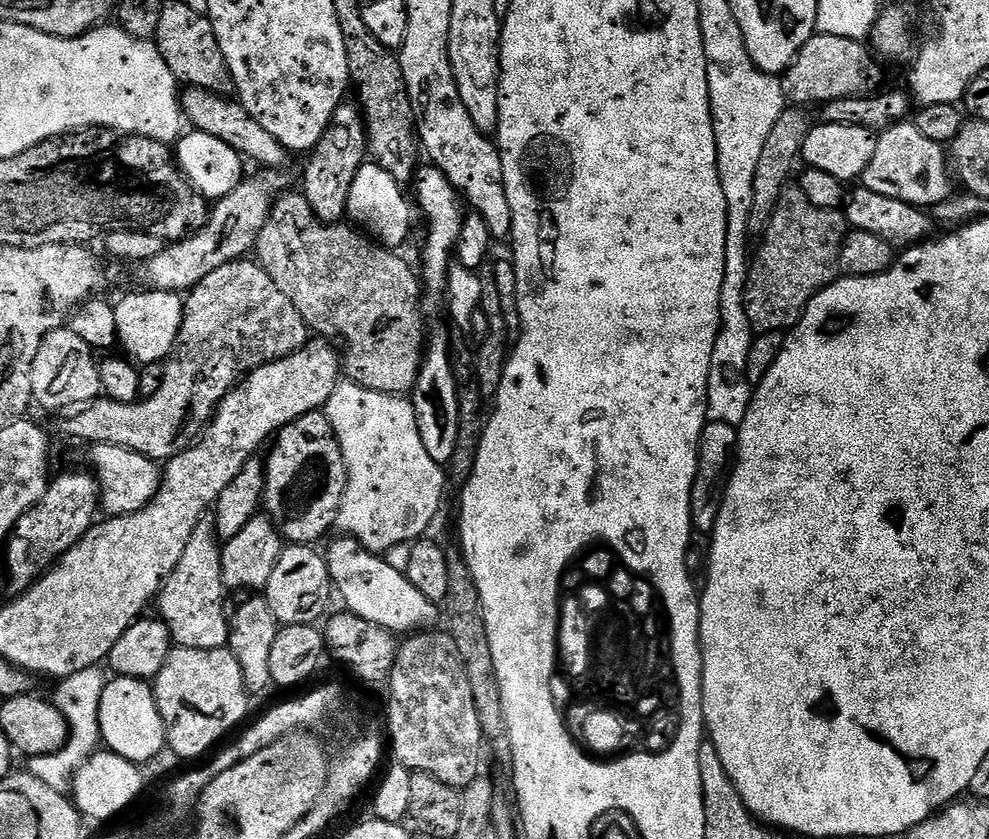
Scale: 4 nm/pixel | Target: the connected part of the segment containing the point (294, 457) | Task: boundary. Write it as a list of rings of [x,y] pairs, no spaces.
[[[317,410],[281,428],[271,448],[264,466],[263,511],[288,544],[315,545],[315,540],[333,531],[348,485],[338,438],[327,416]]]

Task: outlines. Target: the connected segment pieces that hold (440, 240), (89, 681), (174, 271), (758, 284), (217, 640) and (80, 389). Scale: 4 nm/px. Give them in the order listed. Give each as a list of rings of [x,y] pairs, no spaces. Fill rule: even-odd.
[[[420,166],[416,169],[414,189],[416,188],[416,200],[420,203],[421,210],[428,215],[428,241],[424,244],[422,280],[426,285],[426,304],[431,309],[430,307],[436,308],[439,304],[441,307],[442,297],[448,286],[448,269],[454,260],[456,240],[460,237],[466,212],[462,207],[462,197],[455,186],[435,166],[424,167]],[[460,204],[462,209],[460,209]]]
[[[99,665],[87,667],[77,674],[63,677],[55,694],[52,694],[52,701],[56,709],[67,719],[69,736],[67,742],[52,755],[40,755],[29,759],[28,770],[32,775],[41,778],[42,782],[51,788],[61,790],[71,785],[72,777],[80,769],[89,757],[95,755],[99,749],[100,738],[100,708],[102,690],[106,683],[106,675]]]
[[[260,170],[257,176],[245,179],[229,196],[215,201],[209,211],[208,223],[197,228],[183,240],[169,243],[143,269],[144,276],[157,292],[187,293],[196,287],[206,274],[214,274],[218,266],[226,266],[232,260],[247,257],[255,249],[256,239],[266,226],[274,201],[289,191],[287,171]]]
[[[799,186],[784,189],[774,214],[768,220],[768,229],[762,234],[761,240],[764,241],[751,257],[748,281],[744,287],[746,318],[750,318],[753,333],[784,332],[795,328],[810,301],[841,275],[840,251],[849,231],[849,222],[840,208],[814,206],[814,202],[802,194]]]
[[[205,514],[198,522],[182,562],[174,566],[172,573],[160,588],[159,619],[170,630],[173,645],[194,650],[218,650],[228,647],[229,613],[224,613],[226,589],[222,582],[220,550],[222,544],[216,535],[216,517]]]
[[[65,326],[54,330],[50,334],[46,334],[44,341],[38,346],[38,354],[34,358],[32,363],[32,399],[37,405],[41,404],[44,408],[68,408],[64,410],[72,410],[77,406],[83,406],[89,404],[90,401],[97,399],[101,395],[100,390],[100,370],[98,367],[97,357],[92,357],[94,355],[94,349],[89,346],[86,342],[82,342],[82,338],[78,338],[78,334],[72,332],[71,327]]]

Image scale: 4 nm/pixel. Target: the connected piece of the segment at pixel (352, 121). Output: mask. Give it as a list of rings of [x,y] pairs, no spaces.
[[[348,103],[338,105],[324,137],[316,143],[304,168],[302,195],[306,202],[310,202],[310,210],[314,210],[323,224],[338,224],[347,217],[350,186],[354,186],[354,178],[369,155],[368,130],[364,127],[363,115],[355,103]]]

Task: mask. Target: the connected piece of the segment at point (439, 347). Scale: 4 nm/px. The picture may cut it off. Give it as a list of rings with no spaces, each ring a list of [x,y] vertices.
[[[436,336],[427,341],[424,367],[420,377],[410,393],[410,399],[416,411],[418,434],[422,434],[422,446],[426,446],[426,454],[434,458],[442,466],[452,463],[452,455],[458,446],[458,430],[460,429],[460,403],[456,379],[452,373],[453,357],[448,356],[448,344],[442,337]]]

